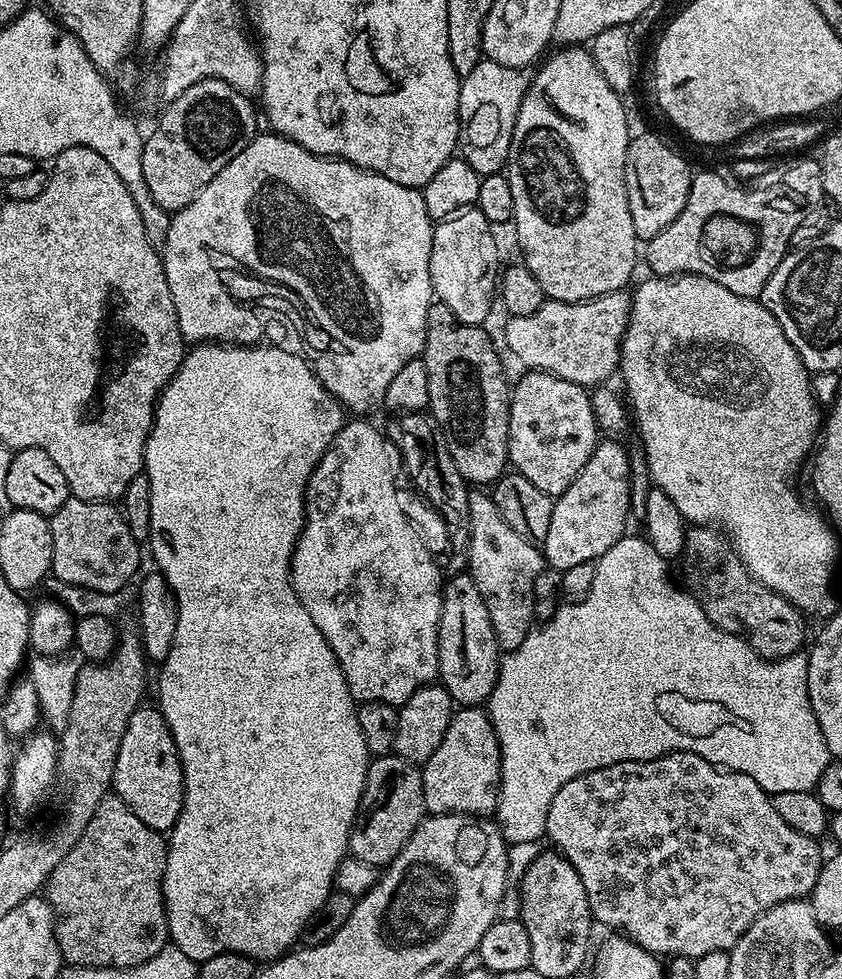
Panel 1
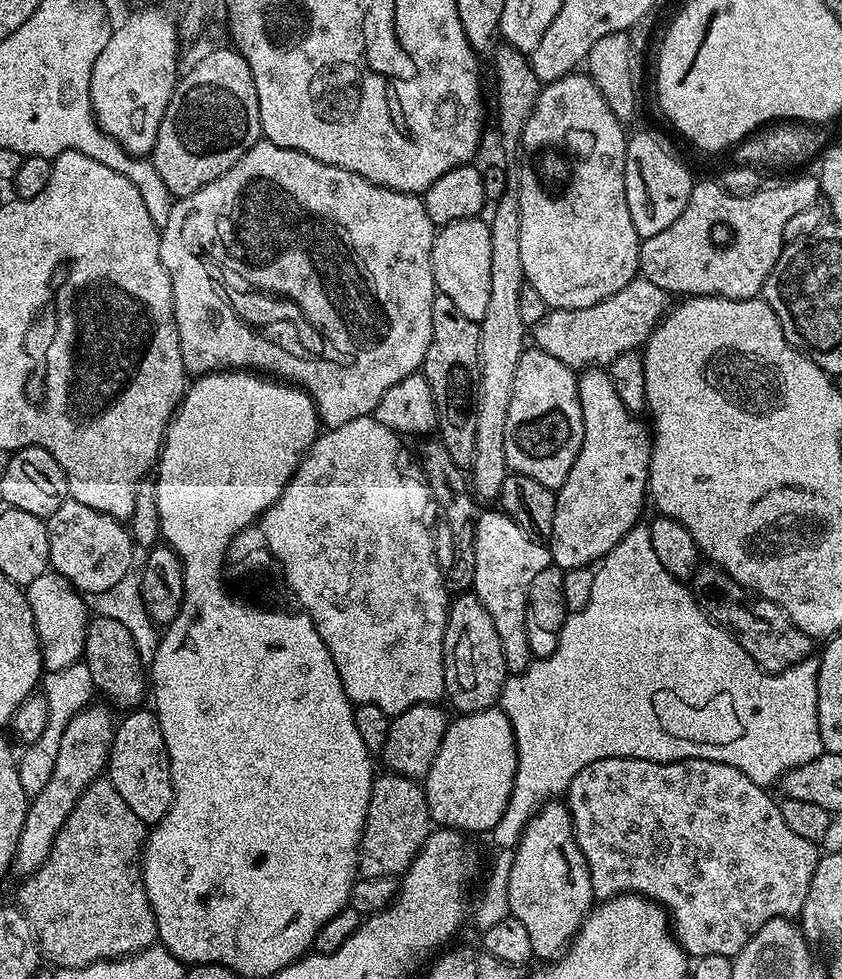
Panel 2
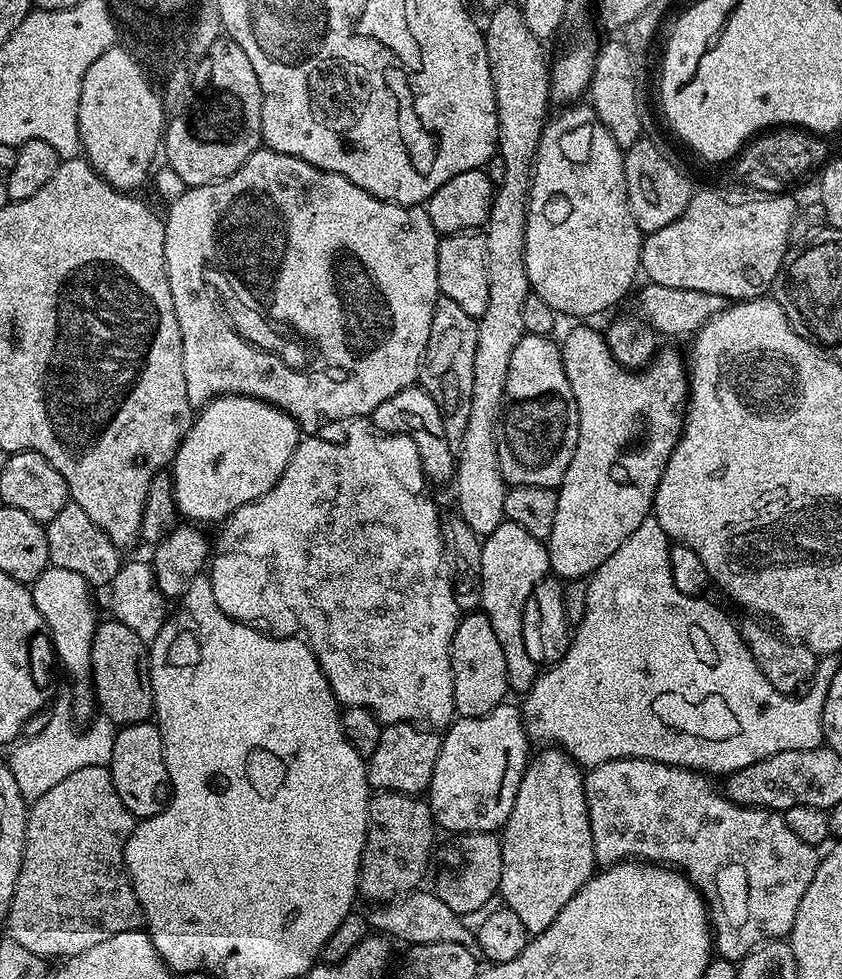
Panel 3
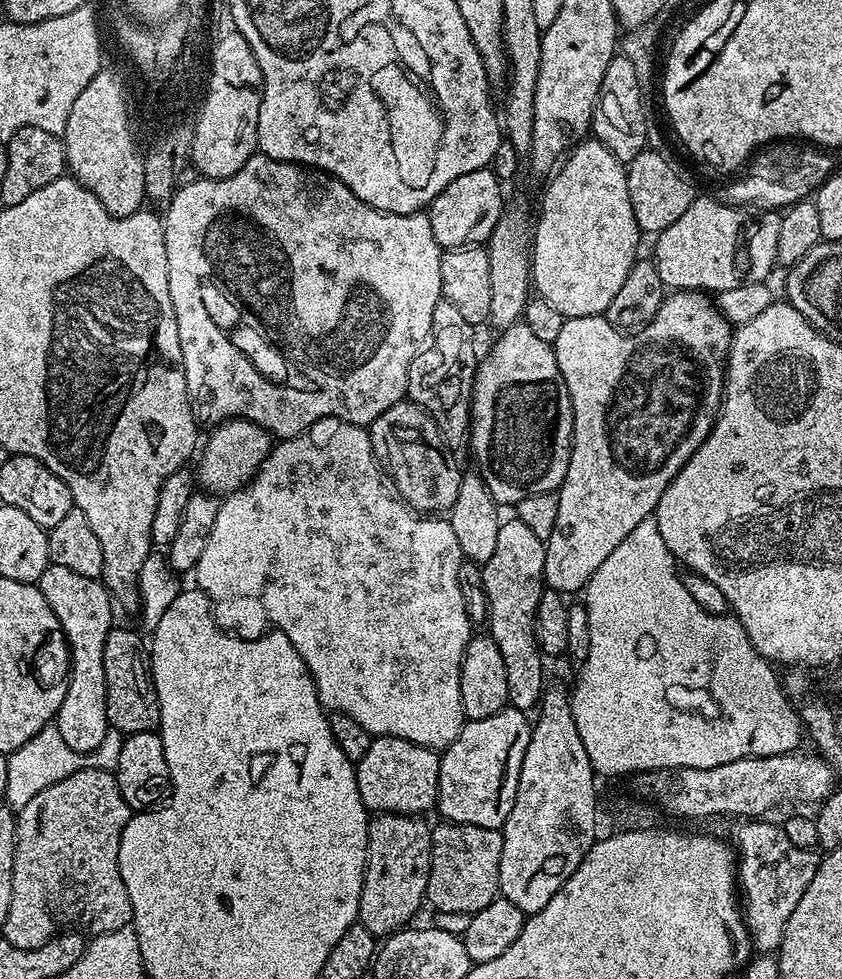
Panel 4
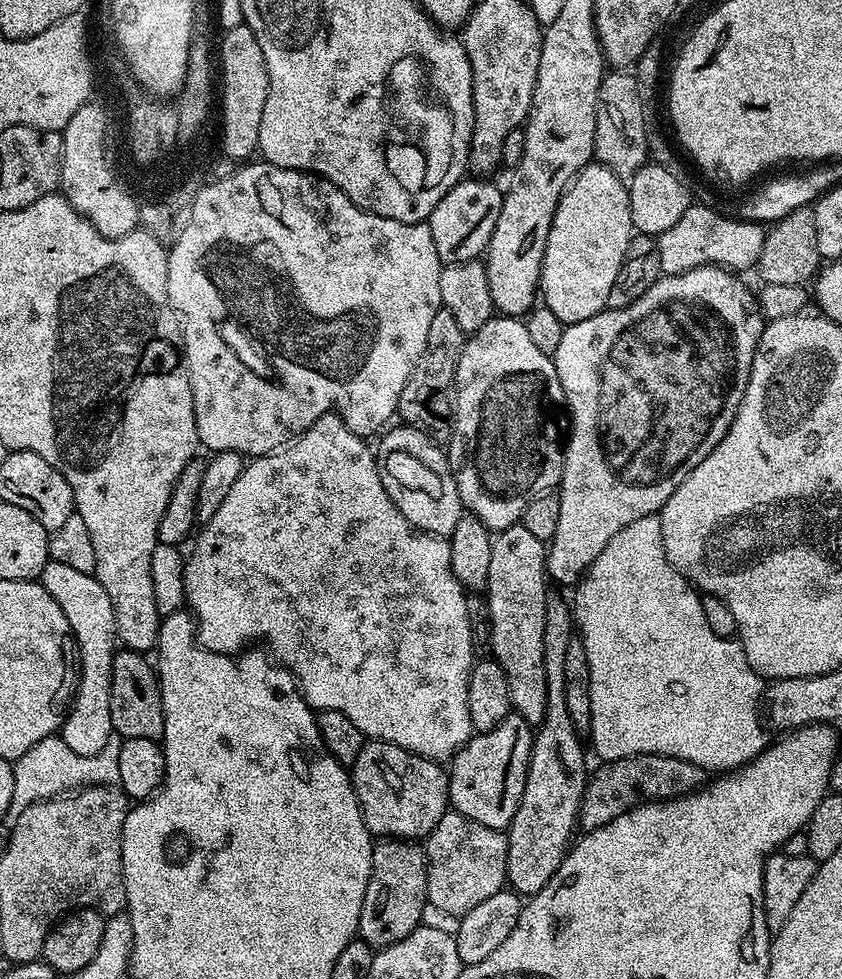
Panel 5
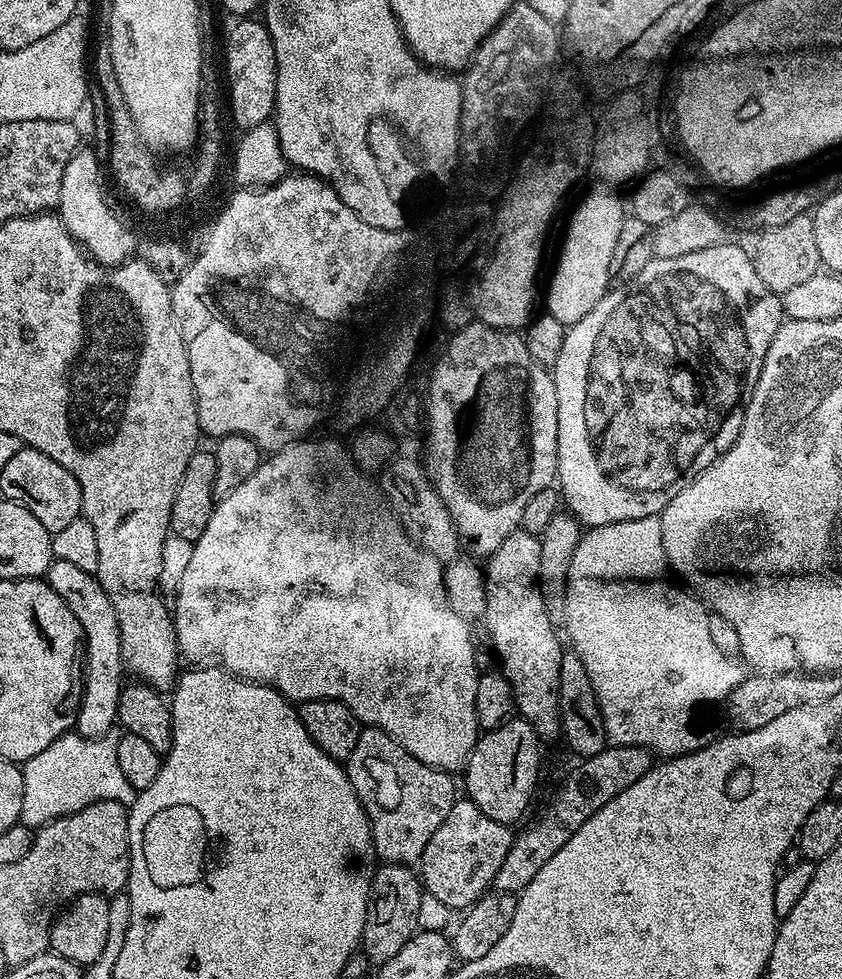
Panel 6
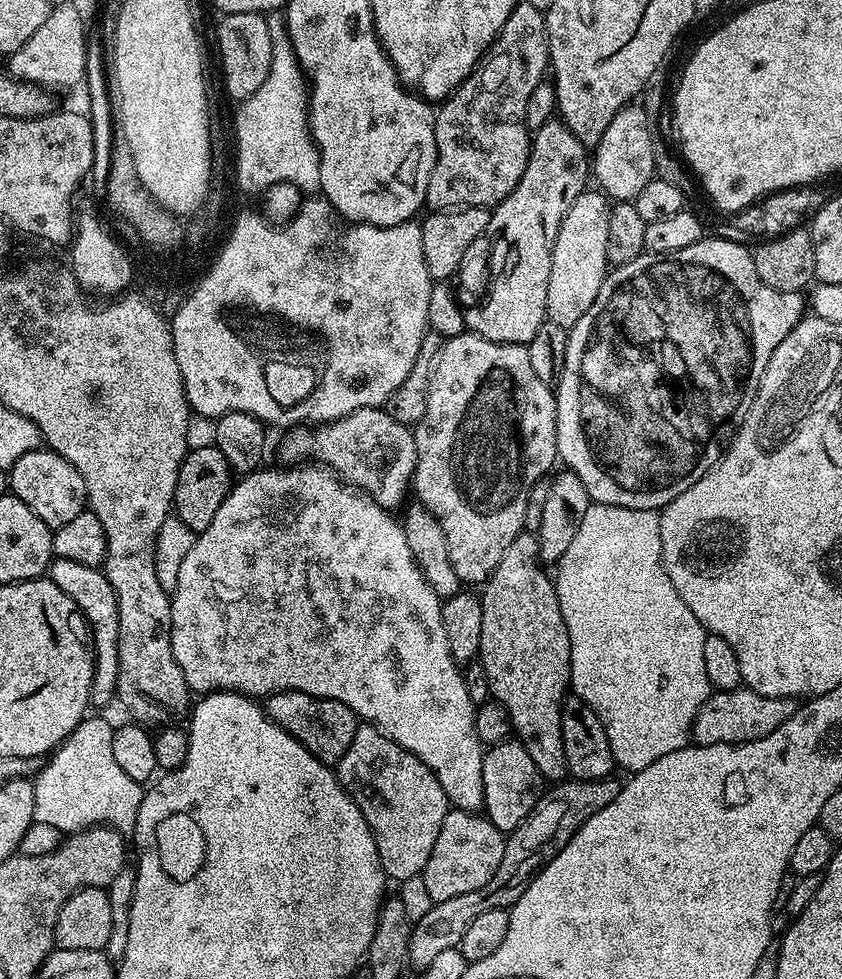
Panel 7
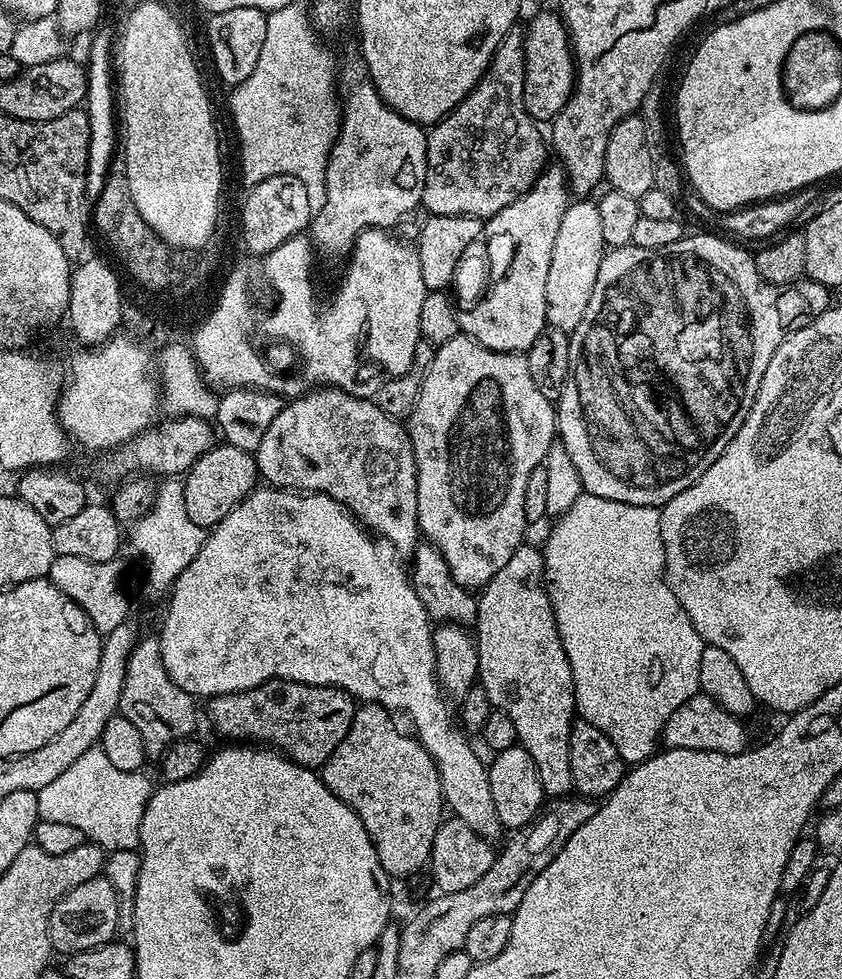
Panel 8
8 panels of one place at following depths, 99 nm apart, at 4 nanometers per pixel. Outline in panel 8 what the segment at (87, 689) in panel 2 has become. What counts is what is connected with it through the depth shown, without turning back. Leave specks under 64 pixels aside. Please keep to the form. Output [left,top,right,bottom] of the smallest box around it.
[36,746,154,853]

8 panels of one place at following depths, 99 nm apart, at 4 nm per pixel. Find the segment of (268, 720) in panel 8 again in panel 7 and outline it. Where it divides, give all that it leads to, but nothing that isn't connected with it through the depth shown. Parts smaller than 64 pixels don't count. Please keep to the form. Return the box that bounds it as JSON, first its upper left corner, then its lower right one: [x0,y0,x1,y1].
[262,692,358,765]

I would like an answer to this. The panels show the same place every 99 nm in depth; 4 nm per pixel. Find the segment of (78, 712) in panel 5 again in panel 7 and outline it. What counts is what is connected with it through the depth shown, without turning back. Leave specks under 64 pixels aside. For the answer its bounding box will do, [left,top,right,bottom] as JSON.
[50,559,118,704]

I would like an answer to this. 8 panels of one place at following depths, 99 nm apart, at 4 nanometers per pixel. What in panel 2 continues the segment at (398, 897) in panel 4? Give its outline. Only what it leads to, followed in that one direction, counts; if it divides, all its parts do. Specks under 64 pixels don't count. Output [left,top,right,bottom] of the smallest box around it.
[358,772,434,878]

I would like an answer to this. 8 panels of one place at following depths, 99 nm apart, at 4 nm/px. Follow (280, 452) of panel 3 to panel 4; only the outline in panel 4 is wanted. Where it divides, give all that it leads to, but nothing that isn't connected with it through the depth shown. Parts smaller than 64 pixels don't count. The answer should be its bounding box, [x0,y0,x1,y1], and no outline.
[198,420,274,494]

